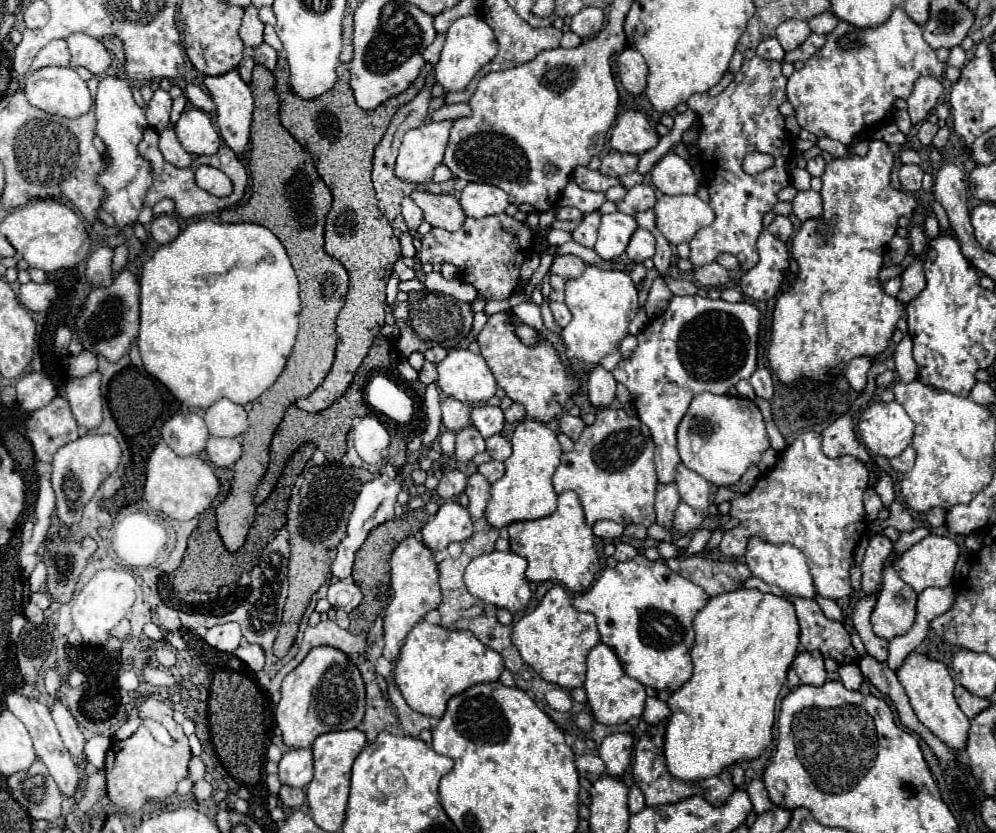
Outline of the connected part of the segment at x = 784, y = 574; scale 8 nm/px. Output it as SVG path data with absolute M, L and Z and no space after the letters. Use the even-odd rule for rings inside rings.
M749 538L747 542L747 552L745 552L745 562L753 576L759 576L767 584L775 584L783 588L787 594L799 596L799 598L815 598L815 586L813 578L807 566L807 558L801 550L797 550L791 544L771 544L761 538Z

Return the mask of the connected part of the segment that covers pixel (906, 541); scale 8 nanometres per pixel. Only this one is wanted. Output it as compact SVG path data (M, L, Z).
M917 528L913 532L903 532L899 536L899 540L895 542L895 550L897 550L897 556L901 556L907 548L911 548L913 544L917 544L919 540L923 540L925 536L929 536L929 528Z

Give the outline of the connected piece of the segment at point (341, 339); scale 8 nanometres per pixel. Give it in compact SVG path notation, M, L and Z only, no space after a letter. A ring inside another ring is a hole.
M425 63L415 84L371 112L365 112L355 104L353 90L349 86L349 70L345 64L337 66L337 82L323 96L303 100L290 92L293 96L285 96L285 102L281 106L281 124L313 156L319 176L333 194L333 206L327 214L325 224L325 252L337 258L347 268L351 280L345 306L337 316L335 364L323 384L311 396L295 402L301 410L321 412L337 402L349 388L375 336L385 326L385 286L389 276L393 274L397 258L401 256L401 246L387 218L377 208L377 198L371 184L371 160L373 150L381 142L393 114L399 110L399 106L411 102L417 96L433 67L432 64Z

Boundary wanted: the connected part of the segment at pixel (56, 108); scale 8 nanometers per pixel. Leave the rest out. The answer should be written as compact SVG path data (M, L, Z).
M41 68L41 70L35 70L35 72L25 76L23 92L25 92L31 106L45 110L49 114L65 116L65 118L83 116L91 108L89 88L73 68Z

